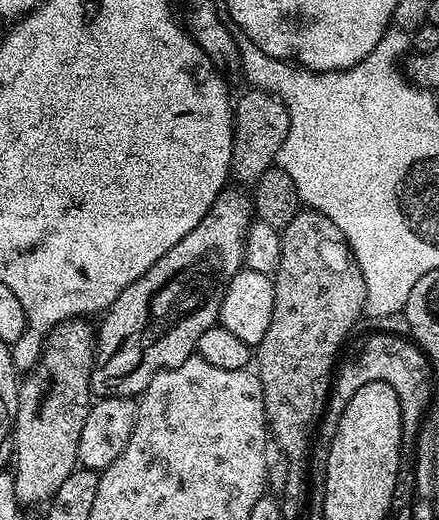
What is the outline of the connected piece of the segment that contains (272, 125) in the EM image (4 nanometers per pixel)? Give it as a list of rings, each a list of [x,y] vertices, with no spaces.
[[[247,89],[243,96],[238,96],[234,104],[235,112],[235,144],[231,158],[231,175],[239,185],[254,185],[276,162],[281,145],[285,141],[285,133],[289,133],[289,113],[287,105],[279,96],[268,91]]]

